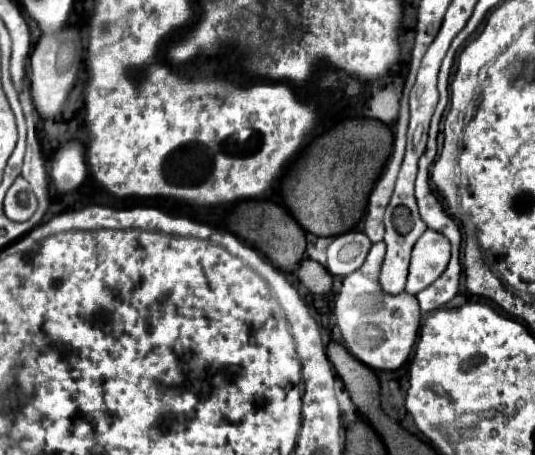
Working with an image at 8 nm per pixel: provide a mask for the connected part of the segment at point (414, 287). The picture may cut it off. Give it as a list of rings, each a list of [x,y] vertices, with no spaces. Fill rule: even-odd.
[[[427,229],[413,247],[405,291],[415,295],[421,289],[429,287],[447,269],[449,257],[451,257],[449,239],[437,231]]]

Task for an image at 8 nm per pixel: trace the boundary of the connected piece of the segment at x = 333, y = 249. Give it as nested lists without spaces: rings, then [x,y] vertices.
[[[349,231],[339,235],[327,249],[327,269],[337,277],[347,277],[363,265],[371,241],[363,231]]]

